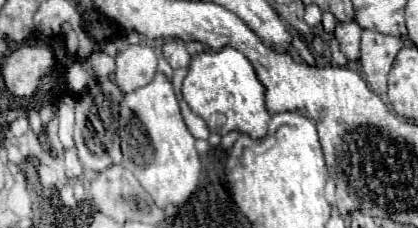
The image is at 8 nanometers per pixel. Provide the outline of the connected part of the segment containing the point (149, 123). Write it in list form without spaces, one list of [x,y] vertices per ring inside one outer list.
[[[158,71],[148,85],[124,95],[120,101],[118,135],[122,139],[122,165],[136,175],[158,207],[182,205],[190,199],[196,191],[202,165],[194,147],[196,139],[182,119],[176,89],[164,73]]]

